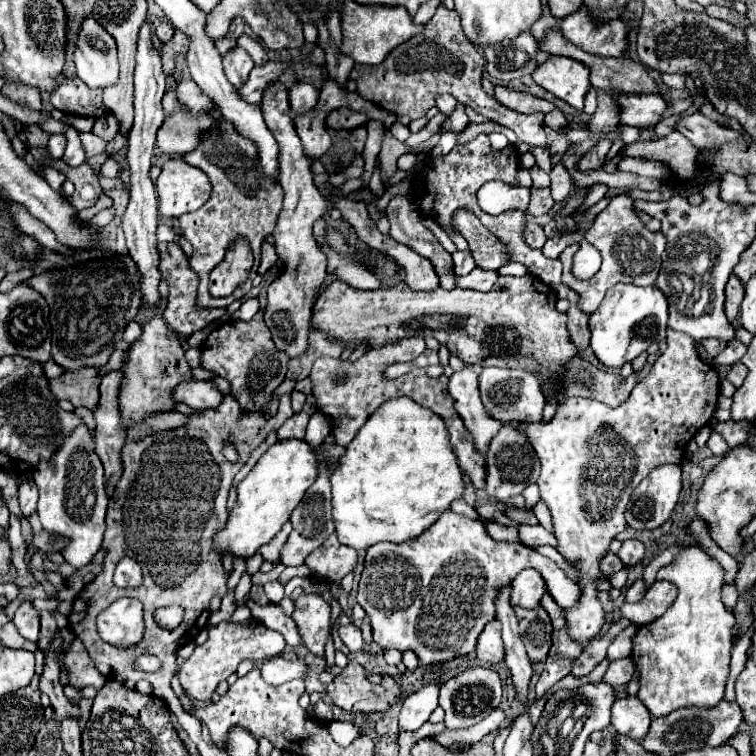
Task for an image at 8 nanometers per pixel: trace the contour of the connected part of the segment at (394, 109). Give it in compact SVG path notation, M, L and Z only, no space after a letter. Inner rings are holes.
M444 5L438 7L430 23L426 23L426 31L412 37L410 41L398 45L388 57L374 67L368 65L354 65L348 79L356 81L358 95L372 101L374 105L382 107L394 115L408 115L412 121L424 117L430 107L434 107L434 99L440 93L450 93L466 107L472 107L476 113L484 115L490 121L496 121L508 129L512 129L518 141L528 143L532 147L546 147L546 133L542 127L542 113L522 115L512 109L500 105L494 97L486 95L482 89L482 73L484 73L486 59L478 53L478 49L466 39L458 11L448 11Z

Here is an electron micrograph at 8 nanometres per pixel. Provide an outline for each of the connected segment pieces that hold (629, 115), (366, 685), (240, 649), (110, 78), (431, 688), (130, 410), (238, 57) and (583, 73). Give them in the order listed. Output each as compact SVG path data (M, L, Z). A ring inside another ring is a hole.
M620 95L618 103L622 105L620 123L634 125L640 129L654 129L668 109L668 101L660 95Z
M350 661L342 673L326 685L330 701L348 713L384 713L396 705L400 693L398 681L388 673L382 673L378 685L370 683L358 661Z
M248 619L244 623L222 621L218 625L208 625L206 631L208 631L206 643L196 645L194 653L182 663L182 669L180 669L180 683L186 691L186 695L190 695L192 699L198 699L198 701L208 701L212 697L212 693L216 691L218 683L228 679L236 671L240 661L244 661L244 659L264 661L264 659L280 655L286 649L284 637L278 631L268 629L258 619Z
M88 17L82 25L74 63L78 77L92 89L106 89L118 81L116 41L94 17Z
M424 683L416 693L408 695L400 711L400 731L420 729L438 707L438 693L440 689L436 683Z
M156 315L146 325L142 325L142 329L144 333L128 349L124 381L118 397L124 425L128 425L130 421L140 423L148 413L154 411L170 411L174 407L174 401L166 399L170 389L176 387L182 379L192 379L190 365L184 359L184 345L176 339L176 333L166 327L164 319Z
M234 47L222 61L224 61L224 73L226 73L228 81L236 89L242 87L242 83L246 83L250 71L254 69L252 57L244 49L240 49L240 47Z
M550 57L532 73L532 77L540 87L578 111L584 109L584 95L592 89L590 69L568 57Z

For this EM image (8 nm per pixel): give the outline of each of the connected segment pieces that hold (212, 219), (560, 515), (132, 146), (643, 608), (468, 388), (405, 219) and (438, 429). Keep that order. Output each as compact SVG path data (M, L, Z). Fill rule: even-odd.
M202 137L196 151L182 157L186 163L202 169L210 183L212 195L210 199L196 209L194 213L180 215L180 229L182 235L192 243L194 253L190 257L190 267L198 273L198 307L228 307L236 299L246 299L252 289L252 279L260 265L260 245L262 241L272 235L278 211L282 207L282 187L270 183L264 173L260 171L260 163L256 157L256 147L248 139L242 137ZM236 237L246 237L252 245L254 253L254 267L246 283L242 283L230 297L210 297L208 293L208 275L210 271L224 259L228 243Z
M667 327L667 330L669 331L667 331L665 339L667 342L666 350L658 357L656 363L653 364L649 374L631 391L628 401L622 403L620 407L610 409L610 407L606 407L604 403L598 403L598 401L594 401L594 399L570 397L570 399L564 399L564 401L558 403L556 415L554 415L550 421L538 421L538 423L508 423L508 425L512 425L512 427L518 427L518 431L522 431L522 435L526 435L526 439L530 439L530 445L534 447L536 455L538 455L538 459L540 459L540 463L542 463L542 473L540 473L540 477L538 477L538 487L540 487L540 497L542 497L542 501L548 505L548 509L550 509L550 513L552 513L554 533L556 533L556 541L558 541L558 553L560 553L564 559L568 559L568 561L578 561L576 569L580 569L582 597L580 597L580 603L576 603L574 607L566 609L566 619L568 619L568 625L570 625L570 635L572 635L574 639L578 639L582 645L588 645L590 639L592 639L594 635L598 635L598 631L600 631L602 625L604 625L604 611L602 611L602 605L600 605L600 601L598 601L598 597L596 597L598 591L596 591L596 587L594 587L594 579L600 577L598 559L608 551L612 539L614 539L620 531L624 531L624 529L628 527L628 523L626 523L626 519L624 519L624 511L626 511L626 505L628 505L628 501L630 501L630 495L632 495L634 487L650 473L650 469L654 469L654 467L658 467L658 465L662 465L662 463L680 463L682 457L684 457L684 453L686 453L686 449L684 449L686 443L696 435L698 429L702 429L704 425L710 423L710 419L714 417L714 411L716 411L718 375L716 375L714 367L708 365L708 363L704 363L704 361L694 353L694 349L692 349L694 339L692 339L690 335L672 331L673 329L670 329L670 327Z
M146 19L142 23L138 33L138 53L136 53L136 73L134 73L134 125L128 137L128 169L130 169L130 203L126 207L122 229L126 235L128 253L136 261L140 273L142 273L142 301L156 303L158 301L158 249L156 249L156 225L158 225L158 207L156 207L156 191L154 183L150 179L150 167L152 167L152 153L156 145L156 131L164 121L162 115L162 95L166 93L166 77L162 75L162 59L158 55L158 49L152 41L152 25Z
M654 581L646 595L636 603L625 602L620 607L620 615L636 625L646 625L662 617L674 603L678 589L670 581Z
M464 367L462 371L454 373L450 377L448 391L454 397L454 407L458 415L462 417L466 429L474 439L476 451L486 457L486 447L490 445L490 439L494 439L494 435L500 431L502 423L490 419L490 415L486 415L486 409L482 407L482 401L478 395L476 369Z
M394 197L386 209L386 217L390 221L390 235L406 247L414 249L418 255L432 261L440 277L442 289L454 289L456 275L452 257L444 251L434 233L428 227L424 227L422 219L418 219L418 211L414 211L410 197Z
M410 397L390 399L368 417L358 435L350 441L350 445L346 445L346 453L340 459L340 467L334 471L330 483L338 541L358 551L380 541L402 543L416 539L432 527L444 511L450 509L454 499L462 499L464 495L464 473L458 467L454 449L450 447L450 435L444 419Z

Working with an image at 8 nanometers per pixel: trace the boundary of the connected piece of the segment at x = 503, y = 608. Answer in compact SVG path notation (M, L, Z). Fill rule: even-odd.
M512 583L498 589L498 597L494 597L494 605L496 605L496 619L502 623L502 639L506 649L504 663L512 671L512 681L516 685L518 695L522 697L522 701L526 701L526 689L530 685L530 677L534 669L520 639L518 619L514 615L514 609L510 607L510 587Z

